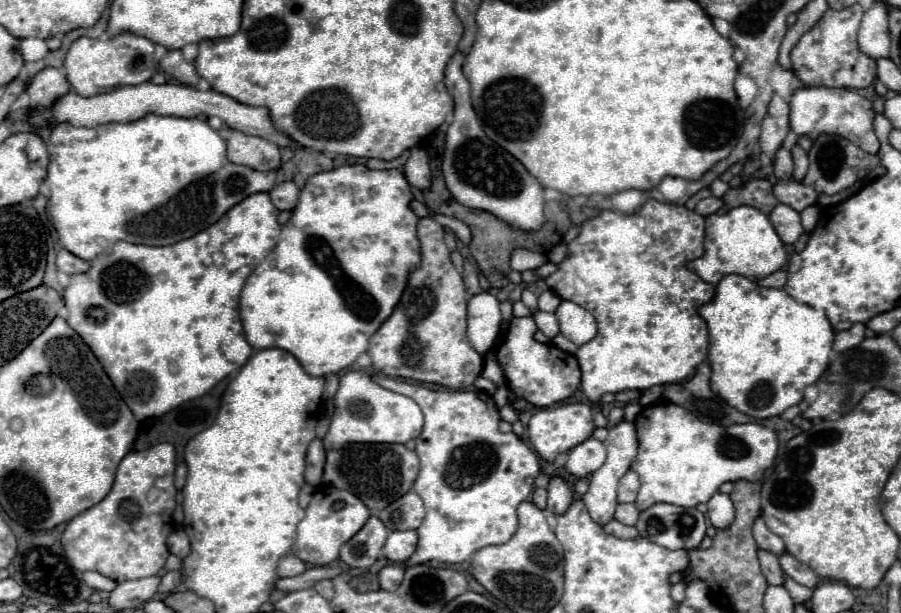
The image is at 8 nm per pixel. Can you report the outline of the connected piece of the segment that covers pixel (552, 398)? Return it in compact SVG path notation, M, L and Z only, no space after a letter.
M532 316L528 318L512 318L504 344L498 350L498 362L506 372L508 388L518 398L526 398L530 404L538 408L546 408L570 398L580 386L580 368L572 354L552 346L540 344L534 340L536 324Z

